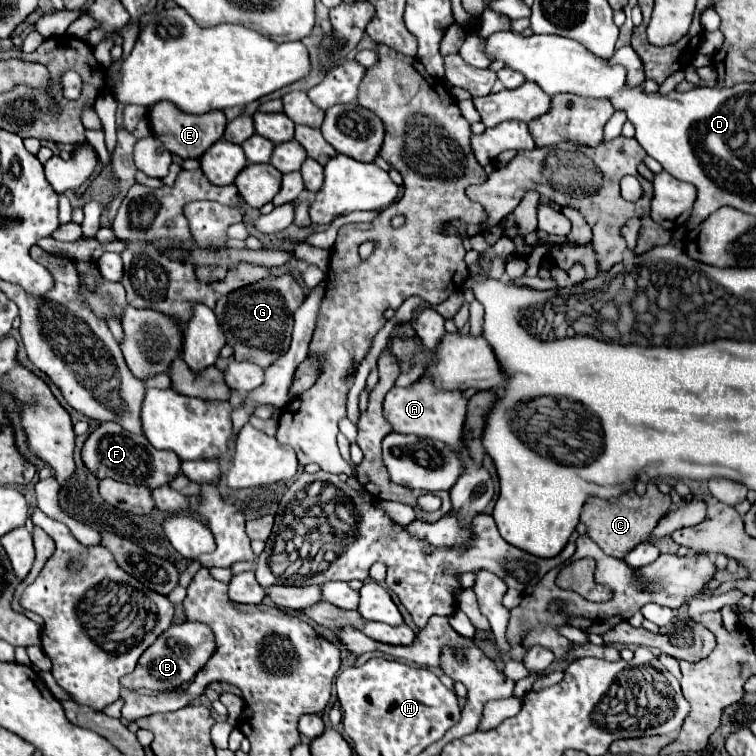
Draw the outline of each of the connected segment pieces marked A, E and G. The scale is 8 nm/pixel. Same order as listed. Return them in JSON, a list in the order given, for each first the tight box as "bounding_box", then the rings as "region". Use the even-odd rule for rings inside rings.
[{"bounding_box":[384,375,466,447],"region":[[[422,375],[410,387],[392,387],[384,399],[384,417],[392,423],[394,431],[412,433],[426,431],[426,439],[444,441],[450,447],[462,443],[462,427],[466,419],[466,403],[462,391],[434,391],[434,383]]]},{"bounding_box":[148,101,226,159],"region":[[[168,101],[154,103],[154,107],[150,107],[148,111],[148,119],[150,119],[152,135],[182,159],[200,159],[210,145],[222,139],[226,129],[226,115],[222,111],[210,111],[206,115],[190,115]]]},{"bounding_box":[216,275,304,369],"region":[[[292,275],[268,277],[250,287],[222,295],[216,303],[216,317],[228,337],[228,343],[234,347],[236,361],[250,361],[262,369],[270,367],[286,347],[290,347],[290,335],[294,327],[294,311],[302,305],[304,291]]]}]

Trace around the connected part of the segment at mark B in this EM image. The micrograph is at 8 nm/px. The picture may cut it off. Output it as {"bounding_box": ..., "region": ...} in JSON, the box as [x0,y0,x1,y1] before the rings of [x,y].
{"bounding_box":[120,621,214,691],"region":[[[194,621],[172,625],[156,639],[154,645],[150,645],[142,653],[136,669],[130,675],[124,675],[120,679],[120,685],[126,689],[172,691],[178,689],[182,683],[192,681],[194,675],[206,665],[210,655],[214,655],[214,633],[210,631],[210,627],[204,627],[202,623],[194,623]]]}

